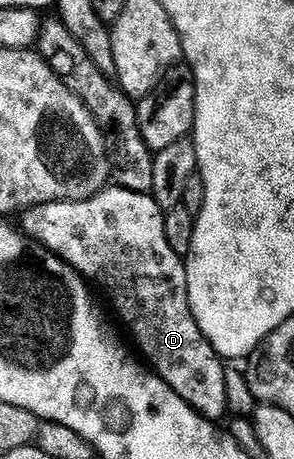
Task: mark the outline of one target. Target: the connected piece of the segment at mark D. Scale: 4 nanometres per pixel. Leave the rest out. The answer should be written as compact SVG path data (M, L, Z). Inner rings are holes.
M107 186L102 191L97 192L92 198L87 200L65 200L64 202L56 202L55 204L41 204L35 208L27 208L24 215L21 217L21 227L24 229L25 235L31 241L37 242L41 247L47 248L49 252L59 256L65 260L67 264L72 265L80 275L85 276L87 281L99 284L106 291L108 299L114 303L114 308L118 311L118 316L122 319L124 327L130 331L130 336L134 339L133 347L139 348L142 351L141 359L159 376L162 381L168 386L172 386L172 390L176 390L176 394L180 394L180 398L184 398L184 402L188 402L188 406L192 406L206 420L222 422L225 416L228 416L226 407L226 369L221 356L216 349L208 342L208 338L204 338L204 334L200 330L200 326L196 322L196 318L192 314L192 306L188 302L188 278L186 277L186 265L183 257L178 256L175 250L168 242L168 216L160 205L154 200L154 197L149 192L133 192L125 186Z

